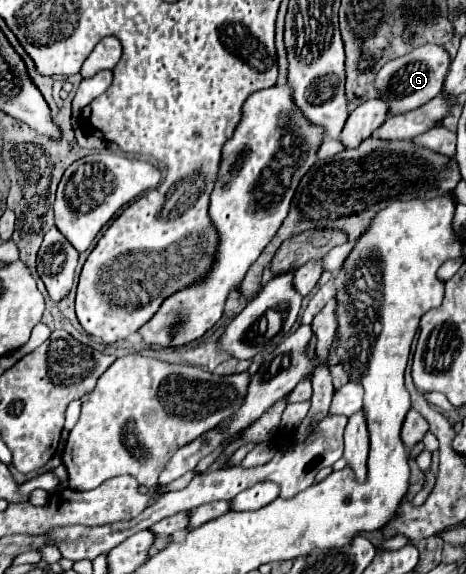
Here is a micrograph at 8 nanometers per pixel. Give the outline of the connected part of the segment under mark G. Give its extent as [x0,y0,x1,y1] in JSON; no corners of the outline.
[374,45,450,115]

